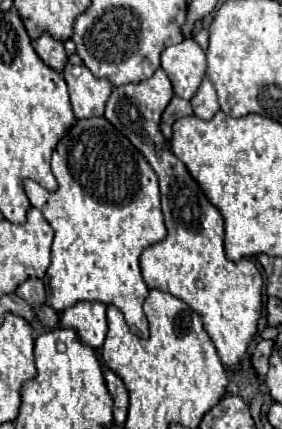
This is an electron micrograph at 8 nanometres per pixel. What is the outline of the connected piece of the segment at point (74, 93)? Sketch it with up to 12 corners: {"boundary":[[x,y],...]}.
{"boundary":[[65,64],[75,118],[103,116],[109,80]]}

